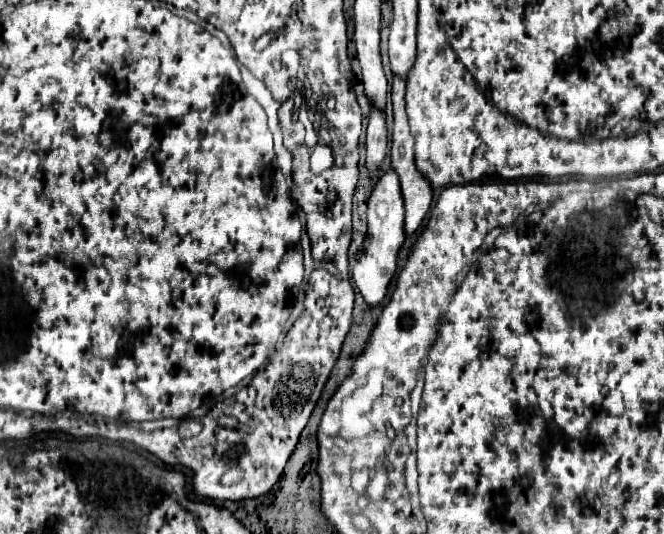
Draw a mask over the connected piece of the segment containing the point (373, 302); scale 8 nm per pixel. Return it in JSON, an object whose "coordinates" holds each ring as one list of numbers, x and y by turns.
{"coordinates":[[387,170,375,184,369,202,367,202,367,238,365,238,365,246,363,246,363,256,361,260,355,264,353,268,353,280,355,286,359,288,361,296,365,298,365,302,369,306,377,306,385,294,387,294,387,286,395,274,397,268,397,254,399,248,405,240,405,208,403,208,403,196,401,196,401,186,399,186,399,176,395,174,395,170]]}

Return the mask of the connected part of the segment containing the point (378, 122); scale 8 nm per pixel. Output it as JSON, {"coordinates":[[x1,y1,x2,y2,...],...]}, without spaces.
{"coordinates":[[371,104,369,124,367,124,367,168,371,176,377,176,377,168,385,158,387,148,387,120,375,104]]}

